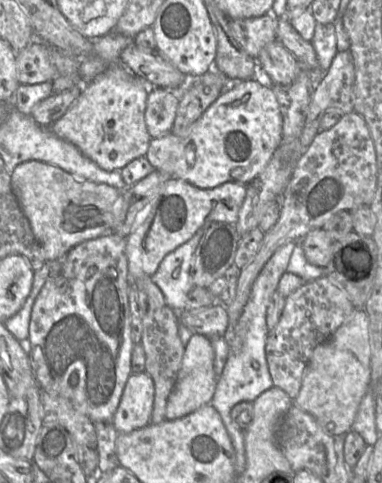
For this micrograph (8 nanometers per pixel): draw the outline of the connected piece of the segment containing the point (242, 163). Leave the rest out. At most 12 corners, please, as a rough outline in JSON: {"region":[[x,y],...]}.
{"region":[[227,87],[186,137],[152,138],[155,170],[248,185],[279,147],[272,89]]}

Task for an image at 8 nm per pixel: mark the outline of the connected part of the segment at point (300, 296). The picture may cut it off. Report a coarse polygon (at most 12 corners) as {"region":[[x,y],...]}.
{"region":[[327,276],[287,298],[269,332],[274,387],[294,400],[310,357],[353,313]]}

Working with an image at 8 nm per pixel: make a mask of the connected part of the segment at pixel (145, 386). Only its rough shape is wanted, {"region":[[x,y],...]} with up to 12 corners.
{"region":[[132,373],[112,423],[130,433],[151,422],[155,386]]}

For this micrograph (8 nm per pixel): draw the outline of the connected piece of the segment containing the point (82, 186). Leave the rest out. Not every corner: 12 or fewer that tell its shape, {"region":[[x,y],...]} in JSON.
{"region":[[41,161],[12,191],[46,262],[113,233],[122,192]]}

